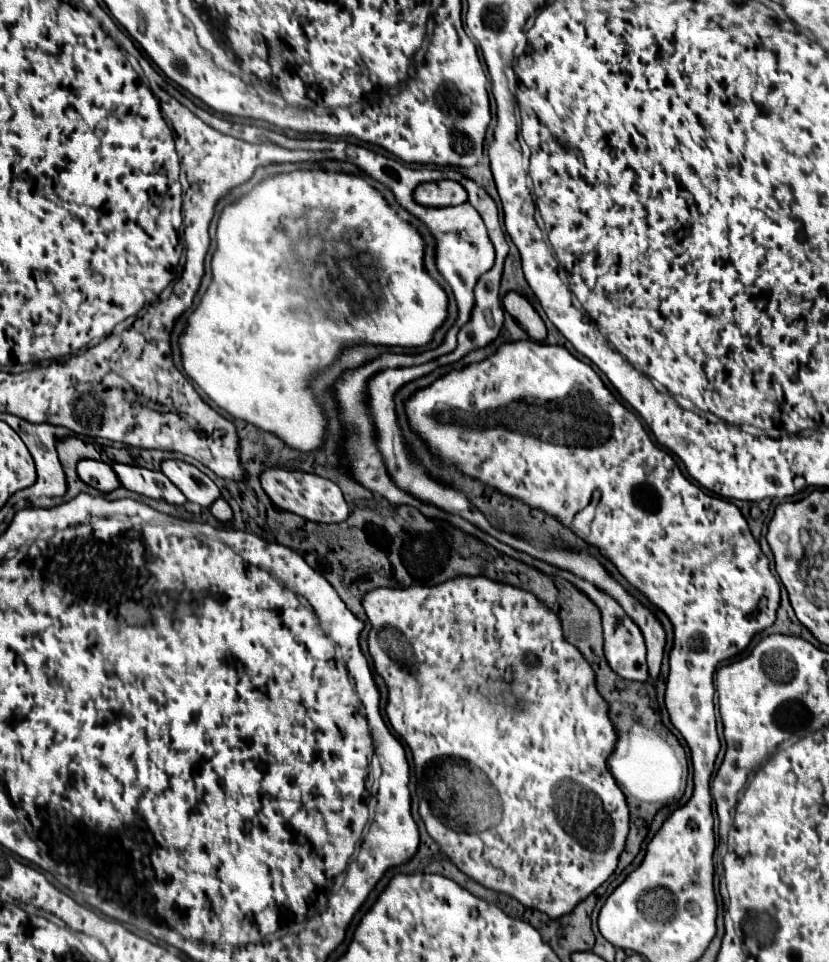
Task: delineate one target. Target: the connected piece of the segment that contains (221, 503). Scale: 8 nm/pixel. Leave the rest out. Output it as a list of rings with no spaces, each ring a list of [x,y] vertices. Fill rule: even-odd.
[[[224,499],[214,501],[212,507],[210,507],[210,513],[212,513],[218,521],[230,521],[230,519],[232,519],[232,509],[230,509],[230,505],[228,505]]]

